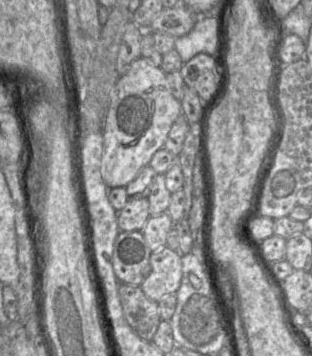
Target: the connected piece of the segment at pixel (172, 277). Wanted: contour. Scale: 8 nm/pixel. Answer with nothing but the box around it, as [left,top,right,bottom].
[140,246,182,302]

